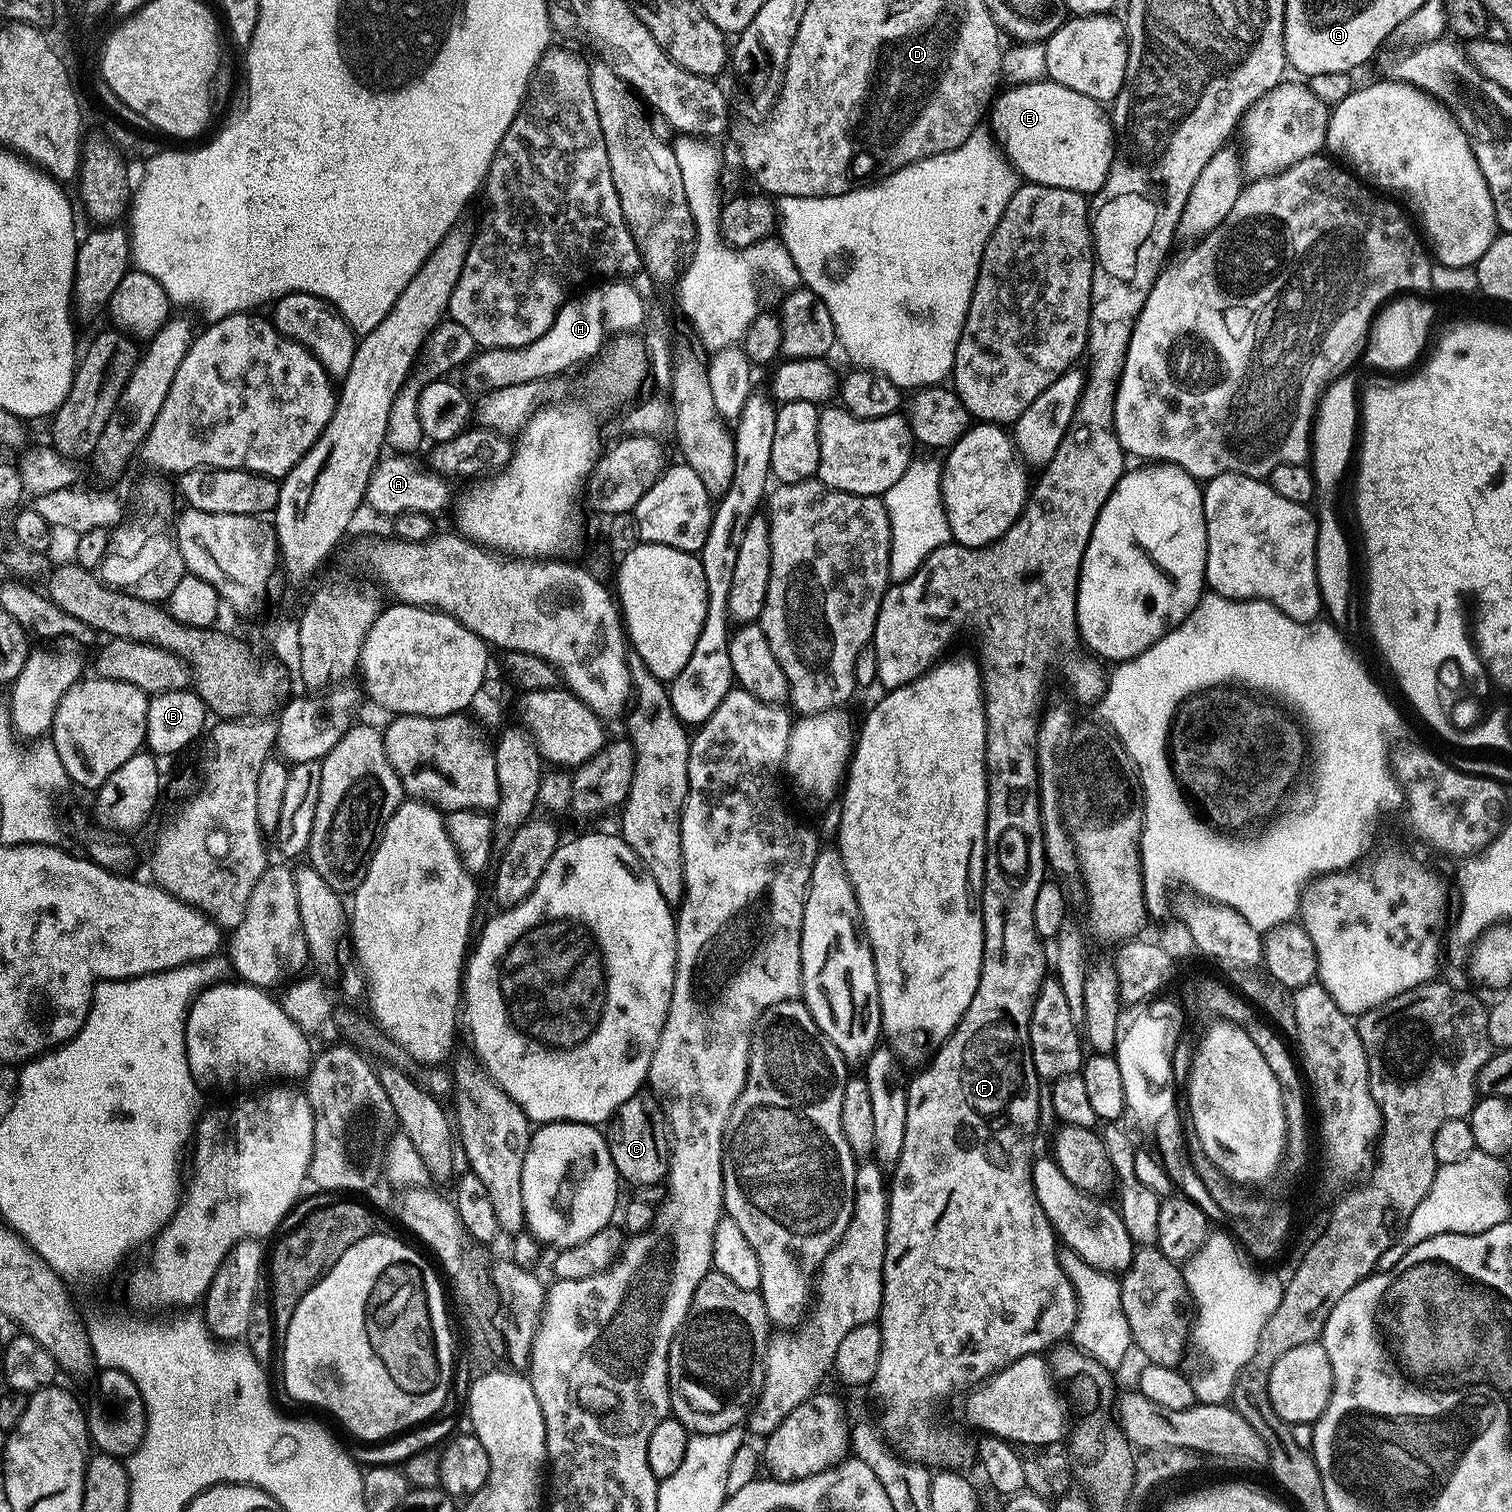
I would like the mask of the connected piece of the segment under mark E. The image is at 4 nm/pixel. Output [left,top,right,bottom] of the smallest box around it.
[992,78,1114,194]

